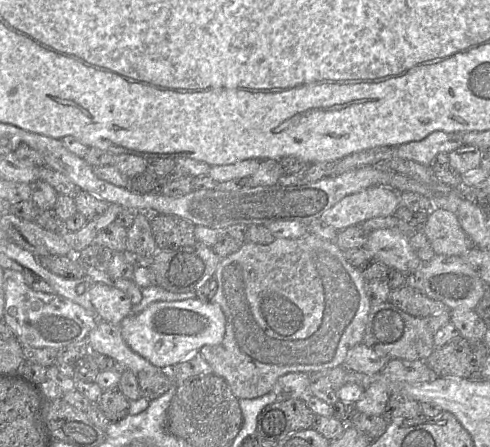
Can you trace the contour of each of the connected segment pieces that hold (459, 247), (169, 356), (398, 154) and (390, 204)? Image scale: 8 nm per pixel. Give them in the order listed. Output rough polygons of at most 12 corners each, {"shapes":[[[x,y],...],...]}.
{"shapes":[[[433,208],[421,228],[436,255],[474,244],[455,213]],[[154,302],[120,323],[162,370],[222,342],[213,302]],[[432,132],[395,147],[393,157],[429,166],[465,145],[465,132]],[[377,185],[342,198],[321,220],[337,231],[393,215],[399,193]]]}

